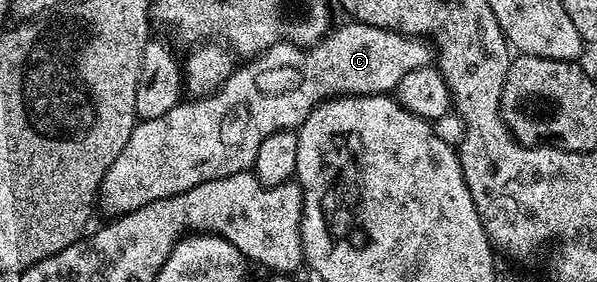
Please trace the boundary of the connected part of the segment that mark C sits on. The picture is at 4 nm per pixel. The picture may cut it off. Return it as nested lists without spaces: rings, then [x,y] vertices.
[[[346,22],[350,23],[343,27],[335,26],[325,38],[309,49],[287,42],[272,45],[261,55],[243,62],[246,64],[235,69],[216,93],[206,95],[203,99],[179,101],[175,107],[168,109],[168,113],[164,113],[164,117],[152,117],[135,123],[132,137],[128,137],[128,145],[120,149],[120,157],[112,161],[108,173],[104,173],[104,181],[98,187],[101,210],[103,207],[110,217],[126,215],[152,201],[184,193],[204,181],[250,171],[264,137],[301,127],[319,103],[344,95],[394,93],[400,81],[412,70],[431,66],[432,47],[425,38],[401,35],[399,31],[380,29],[367,23]]]

